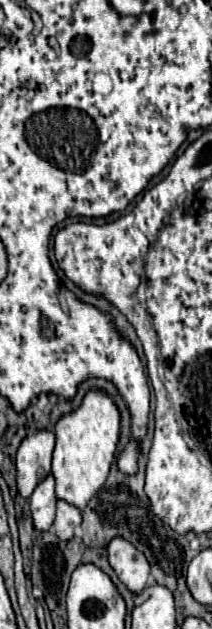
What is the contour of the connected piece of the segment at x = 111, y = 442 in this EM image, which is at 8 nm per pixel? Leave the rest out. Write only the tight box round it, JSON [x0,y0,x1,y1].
[51,391,119,511]

